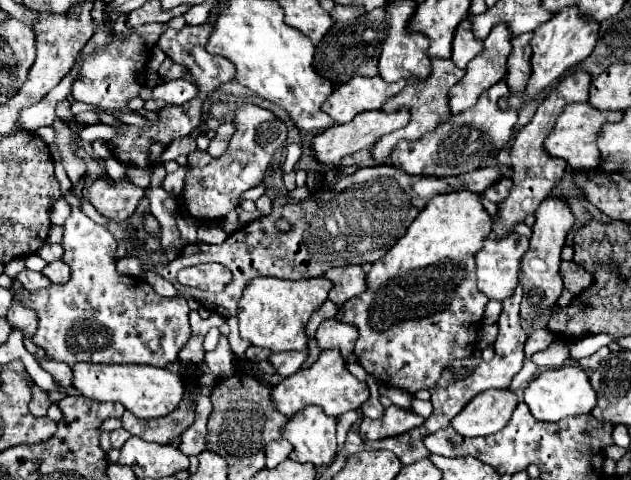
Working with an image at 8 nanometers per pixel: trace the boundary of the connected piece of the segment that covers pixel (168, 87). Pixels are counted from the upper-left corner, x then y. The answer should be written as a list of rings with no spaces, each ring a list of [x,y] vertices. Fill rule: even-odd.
[[[177,79],[177,81],[163,81],[153,89],[153,99],[161,99],[171,105],[183,105],[191,101],[197,95],[195,85],[189,79]]]

